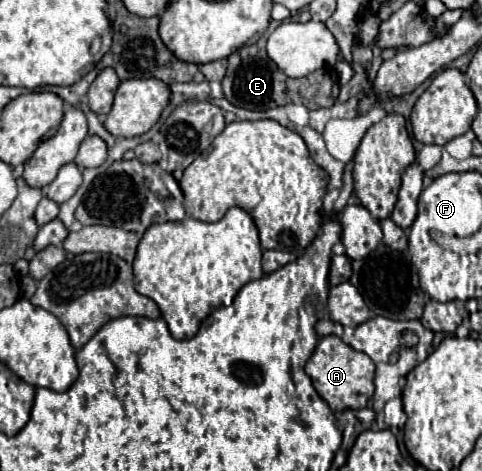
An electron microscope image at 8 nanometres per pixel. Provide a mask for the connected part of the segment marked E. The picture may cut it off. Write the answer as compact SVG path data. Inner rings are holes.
M271 21L271 27L259 37L255 45L245 45L229 57L227 75L221 81L225 99L243 109L273 109L273 107L287 105L287 103L303 103L307 109L321 109L321 107L333 105L335 101L331 99L331 87L335 79L333 79L331 69L317 69L309 73L307 77L291 79L291 77L285 77L285 73L281 73L277 65L273 65L273 61L269 61L265 43L267 43L269 33L277 25L279 25L277 21Z

